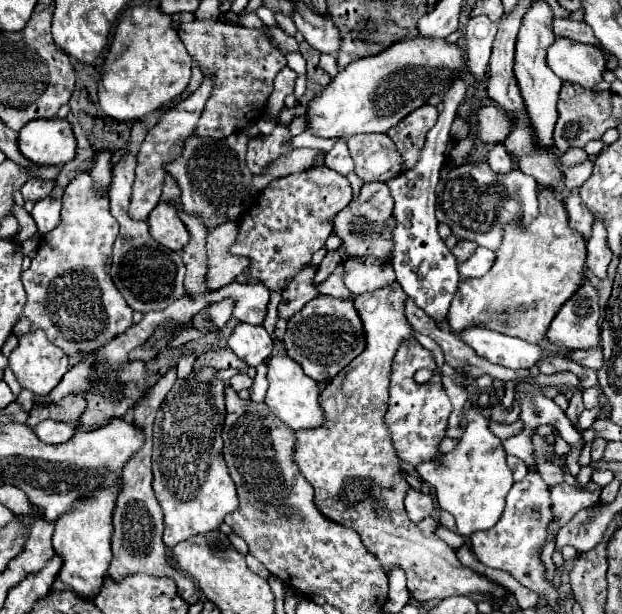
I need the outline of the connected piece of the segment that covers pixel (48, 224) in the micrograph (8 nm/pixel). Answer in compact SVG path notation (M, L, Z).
M42 198L34 204L34 210L32 210L32 218L38 226L38 232L40 236L44 236L44 232L50 232L58 226L58 220L60 220L60 200L56 198Z

